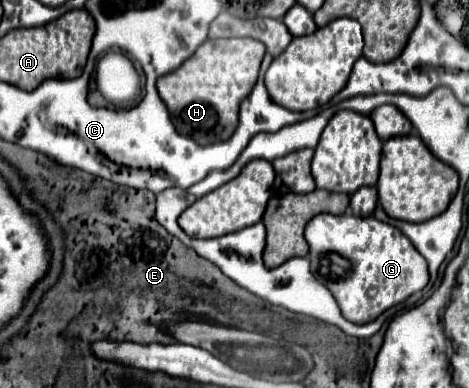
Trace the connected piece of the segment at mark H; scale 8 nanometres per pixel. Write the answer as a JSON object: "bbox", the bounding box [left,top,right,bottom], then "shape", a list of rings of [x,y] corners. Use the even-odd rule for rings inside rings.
{"bbox":[156,39,266,145],"shape":[[[208,39],[176,71],[156,83],[178,133],[200,145],[226,141],[238,127],[240,101],[252,91],[266,49],[256,39]]]}

